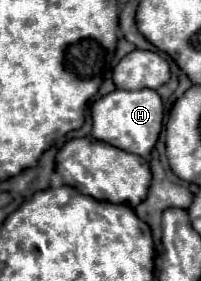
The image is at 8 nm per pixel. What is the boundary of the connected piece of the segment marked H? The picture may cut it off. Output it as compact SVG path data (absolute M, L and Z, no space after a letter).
M116 89L92 103L92 137L104 143L110 143L118 149L136 153L140 157L150 155L150 151L156 145L156 139L162 129L162 117L164 107L160 101L160 95L154 89L140 89L140 91L124 91Z

